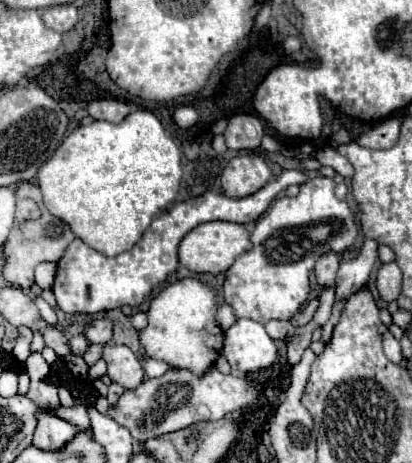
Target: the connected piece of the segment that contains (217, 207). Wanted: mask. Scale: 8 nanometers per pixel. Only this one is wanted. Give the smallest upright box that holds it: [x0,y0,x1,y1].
[53,169,307,315]

